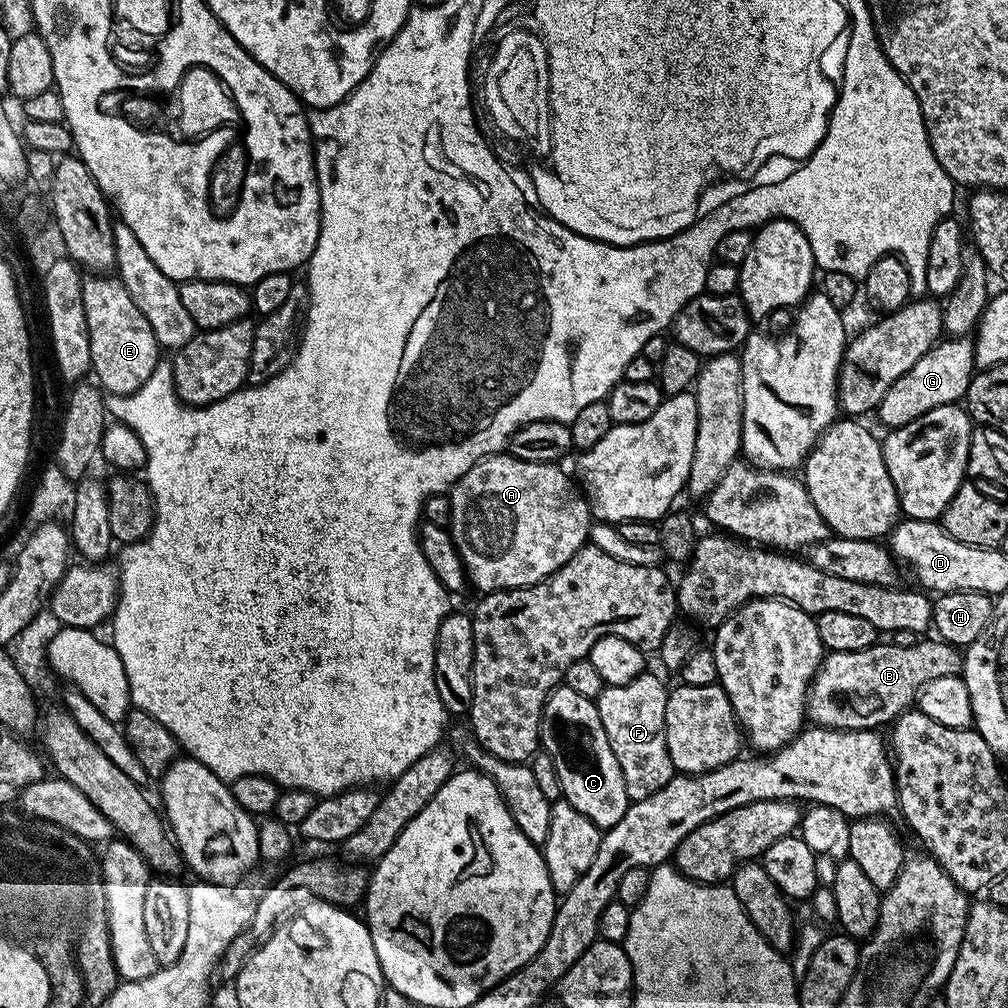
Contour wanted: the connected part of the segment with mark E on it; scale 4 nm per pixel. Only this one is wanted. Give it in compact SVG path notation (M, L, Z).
M92 274L83 279L82 306L86 310L86 326L90 338L92 372L99 387L114 396L128 396L161 363L162 347L157 342L150 323L130 298L129 291L114 276Z

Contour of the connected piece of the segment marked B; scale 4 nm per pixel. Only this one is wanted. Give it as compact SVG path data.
M920 638L917 644L883 644L877 642L870 645L866 650L858 650L857 652L828 652L824 657L824 661L820 664L819 670L816 671L816 677L812 679L812 686L808 690L808 711L806 713L807 719L813 725L822 728L841 728L849 732L850 730L862 730L867 728L869 730L880 730L885 726L891 725L897 716L909 711L913 707L914 701L917 699L918 693L924 685L934 682L934 678L946 678L947 676L959 676L962 672L962 652L957 645L945 644L939 638L931 638L932 640L924 640L928 638Z

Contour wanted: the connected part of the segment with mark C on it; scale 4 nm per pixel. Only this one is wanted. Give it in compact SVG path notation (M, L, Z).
M563 686L555 688L544 703L540 743L543 751L554 758L554 770L558 770L558 782L562 782L564 791L563 799L602 830L618 826L630 801L622 778L622 766L618 766L618 758L614 758L614 750L610 750L610 738L606 738L606 726L602 726L596 701L582 698L582 694Z

